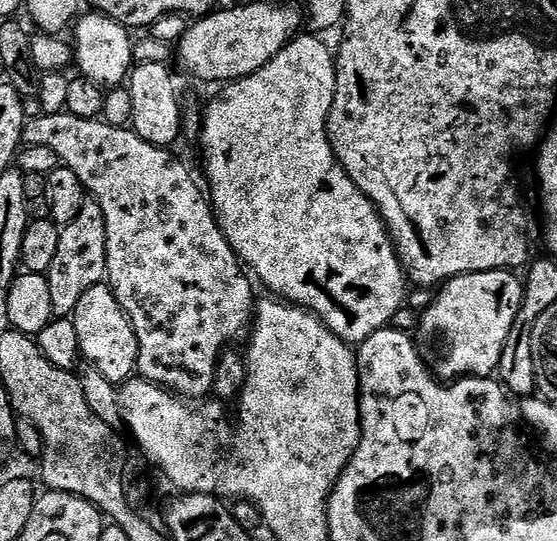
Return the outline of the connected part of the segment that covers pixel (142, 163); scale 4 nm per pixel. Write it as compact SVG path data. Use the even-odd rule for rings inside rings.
M67 111L61 113L44 113L42 117L27 121L22 128L22 140L27 146L39 145L48 147L56 151L59 162L65 168L76 171L76 179L80 179L82 186L86 188L87 194L98 202L100 211L104 211L104 223L108 227L108 255L106 256L106 281L110 290L116 295L124 315L132 323L132 331L136 333L138 340L138 368L137 376L144 381L151 381L154 385L160 385L163 389L170 390L171 393L183 399L206 399L211 396L214 388L214 376L218 370L218 359L242 332L249 330L252 325L252 318L256 313L256 296L254 289L250 286L251 278L244 268L234 249L228 243L228 239L222 234L222 229L218 226L218 219L214 215L213 208L208 200L207 194L198 190L198 185L194 182L192 174L186 170L186 165L182 161L177 161L173 157L169 148L154 146L140 135L134 133L130 127L118 128L110 126L103 119L85 121L77 118L76 115Z

